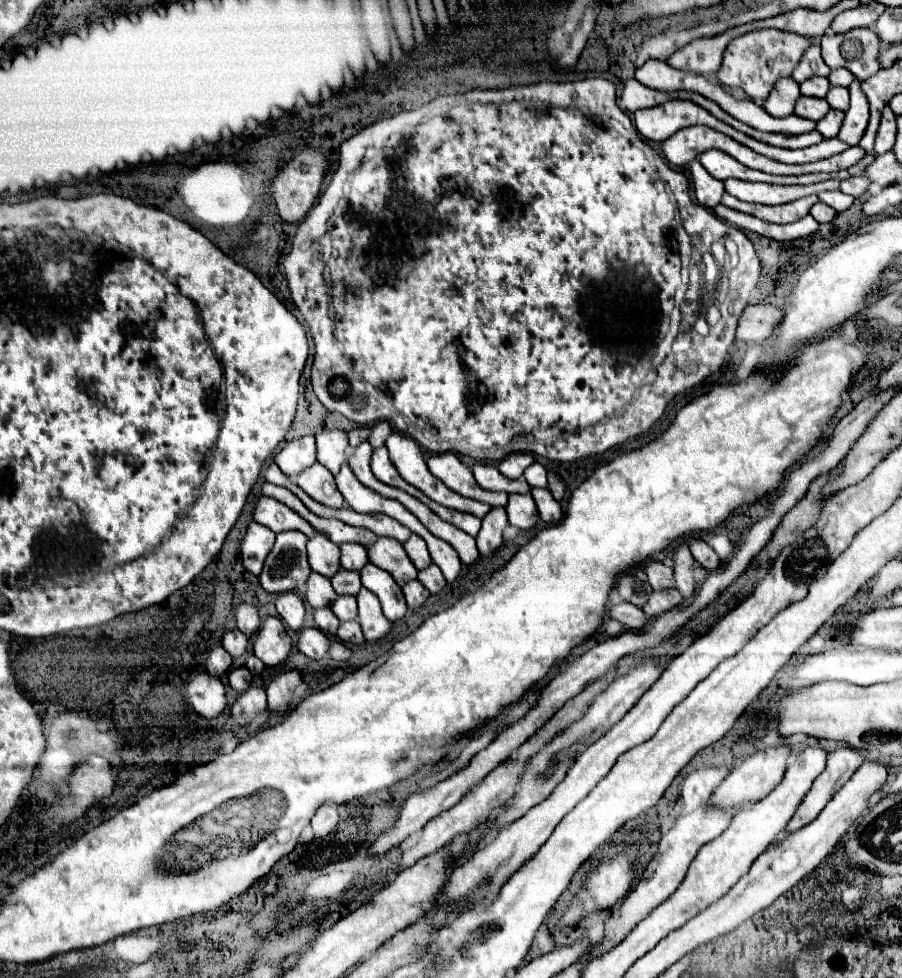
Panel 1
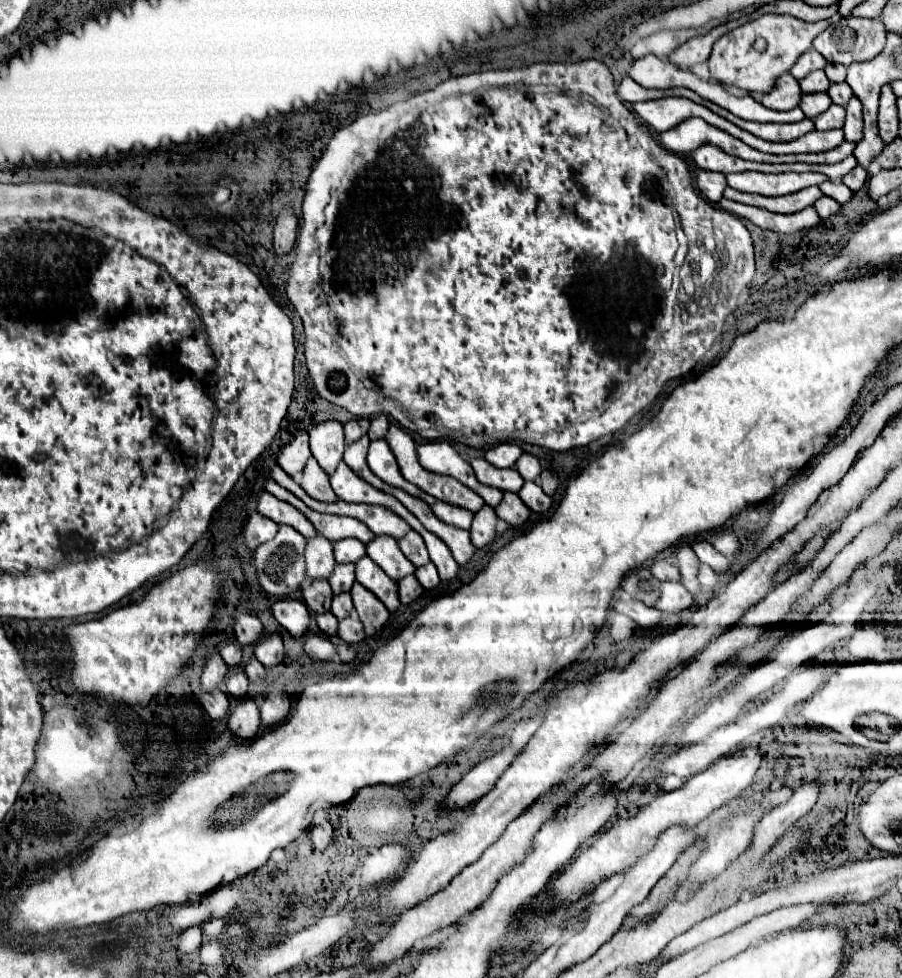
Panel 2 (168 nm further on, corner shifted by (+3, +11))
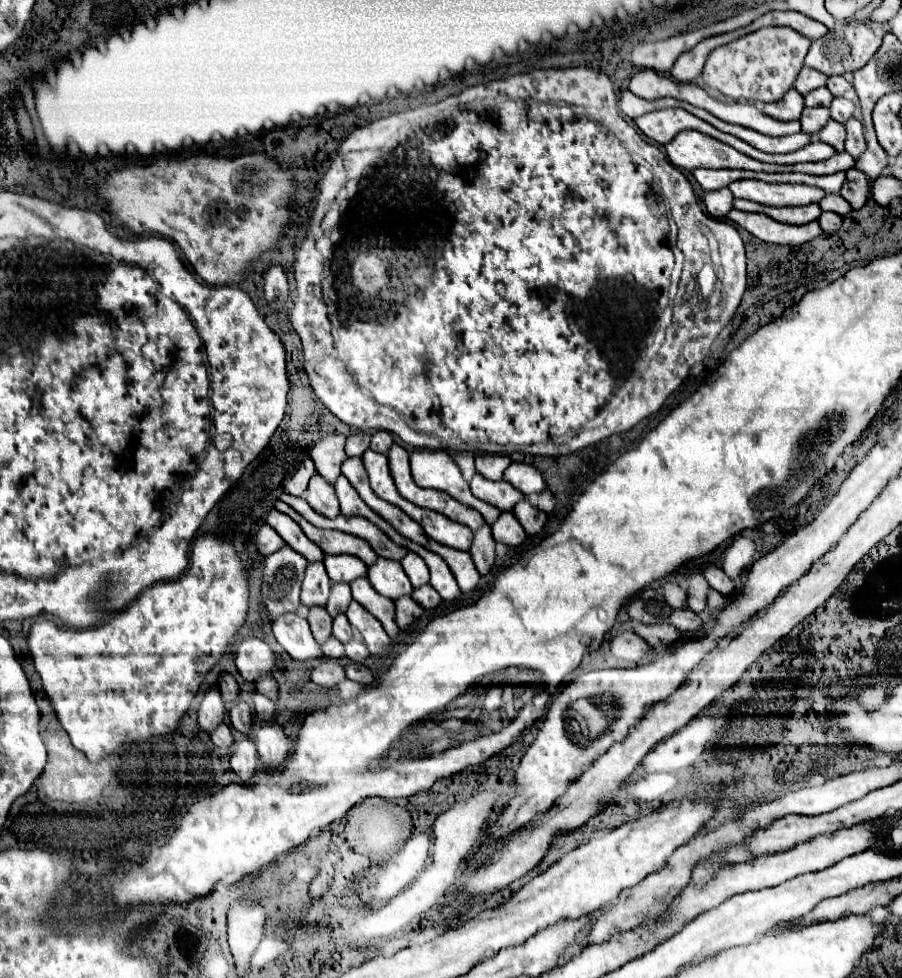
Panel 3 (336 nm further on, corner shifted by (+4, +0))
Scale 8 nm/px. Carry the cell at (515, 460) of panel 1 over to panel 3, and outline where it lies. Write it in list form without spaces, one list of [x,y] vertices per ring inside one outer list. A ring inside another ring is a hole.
[[[481,454],[475,456],[475,470],[485,476],[487,480],[501,480],[505,468],[511,464],[507,456],[497,456],[497,454]]]

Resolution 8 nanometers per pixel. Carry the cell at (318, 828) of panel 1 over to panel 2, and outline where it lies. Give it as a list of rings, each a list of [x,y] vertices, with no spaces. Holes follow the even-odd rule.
[[[324,819],[322,823],[318,823],[318,825],[314,825],[312,829],[310,829],[310,837],[312,837],[312,843],[314,843],[314,847],[316,849],[326,849],[330,843],[332,843],[332,825],[330,825],[330,821],[328,819]]]

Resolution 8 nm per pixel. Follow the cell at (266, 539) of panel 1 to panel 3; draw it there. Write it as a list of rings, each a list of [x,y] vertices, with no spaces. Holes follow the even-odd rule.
[[[263,524],[255,536],[257,540],[257,550],[267,556],[271,552],[277,552],[277,548],[283,548],[285,546],[285,540],[269,526],[269,524]]]

